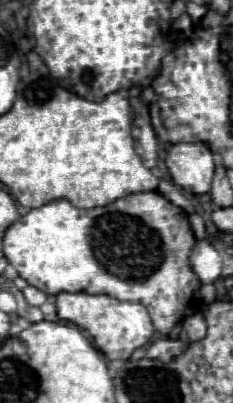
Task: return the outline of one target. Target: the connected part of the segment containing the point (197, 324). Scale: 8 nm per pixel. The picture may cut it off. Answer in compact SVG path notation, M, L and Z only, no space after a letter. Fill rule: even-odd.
M201 312L189 316L183 320L183 328L185 332L189 334L189 340L191 342L197 342L197 340L203 340L207 336L207 324L205 324L205 318Z

